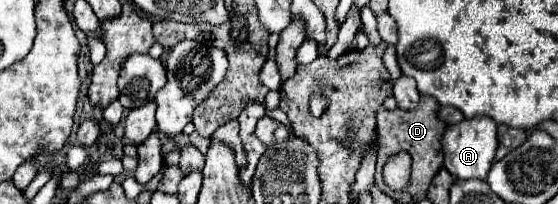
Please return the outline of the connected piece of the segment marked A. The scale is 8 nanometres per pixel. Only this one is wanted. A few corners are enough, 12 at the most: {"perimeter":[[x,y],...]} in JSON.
{"perimeter":[[488,116],[448,124],[444,166],[454,178],[488,176],[498,138]]}

